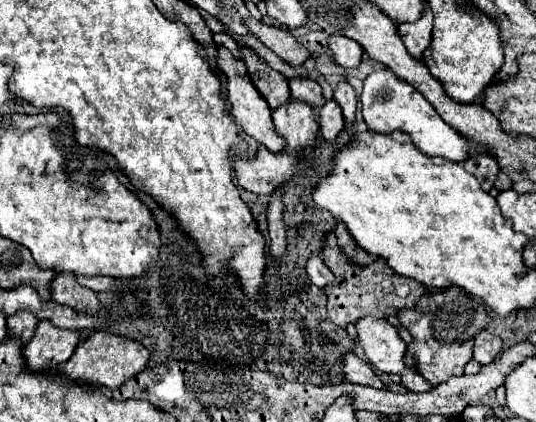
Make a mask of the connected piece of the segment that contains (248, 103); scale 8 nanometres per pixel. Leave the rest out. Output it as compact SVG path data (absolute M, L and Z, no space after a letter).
M217 47L217 71L227 77L227 95L229 95L229 103L231 103L231 113L233 113L235 121L241 123L243 131L249 137L253 137L255 141L263 143L269 151L273 151L273 153L283 151L285 149L285 139L275 133L275 127L271 123L271 109L265 103L265 99L261 99L255 85L251 83L251 79L247 75L247 69L245 69L245 63L241 59L233 57L227 47Z

